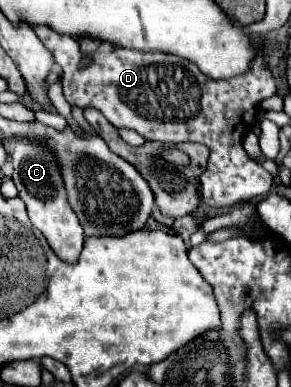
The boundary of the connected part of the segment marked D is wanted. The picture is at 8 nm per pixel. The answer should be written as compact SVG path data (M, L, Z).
M35 29L35 33L61 65L63 93L71 105L99 109L113 127L133 129L149 141L197 141L209 147L208 164L201 175L201 197L205 205L231 207L269 193L273 177L251 161L241 145L243 131L251 127L259 101L275 95L275 79L265 67L265 61L259 61L259 65L243 77L211 81L199 73L197 65L191 65L191 61L183 61L181 57L99 47L89 55L91 63L81 67L83 51L73 37L51 33L49 29Z

